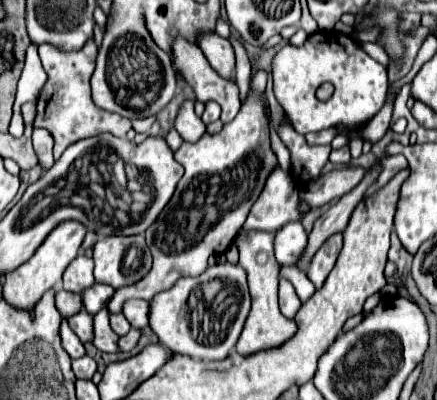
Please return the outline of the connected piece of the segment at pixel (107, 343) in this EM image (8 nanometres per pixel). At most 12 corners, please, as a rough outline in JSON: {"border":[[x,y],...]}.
{"border":[[108,309],[94,315],[94,345],[118,353]]}

